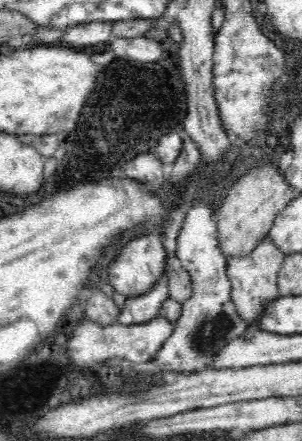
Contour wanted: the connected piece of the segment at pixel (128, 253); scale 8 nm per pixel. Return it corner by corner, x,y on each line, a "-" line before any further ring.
152,229
152,231
148,231
146,235
136,237
136,239
128,241
128,243
122,247
120,257
118,257
118,259
110,265
110,269
108,269
109,283
116,292
120,293
120,295
125,295
127,298
144,295
144,293
148,293
148,291
156,285
156,281
164,275
164,271
166,271
166,261
168,261
168,256
166,256
164,244
158,237
156,230

